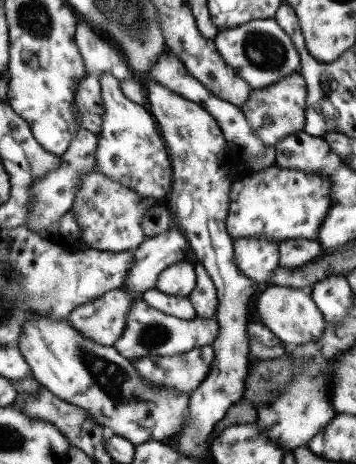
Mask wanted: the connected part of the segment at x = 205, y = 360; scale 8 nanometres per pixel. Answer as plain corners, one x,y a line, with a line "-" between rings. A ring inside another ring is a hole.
211,345
168,357
141,357
132,361
135,370
151,385
171,387
177,393
193,394
209,375
215,360

